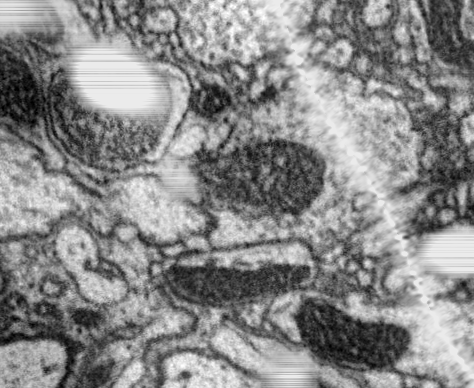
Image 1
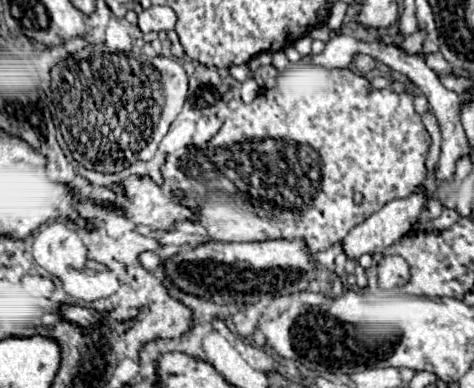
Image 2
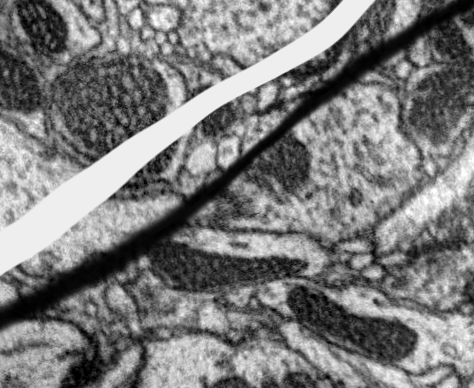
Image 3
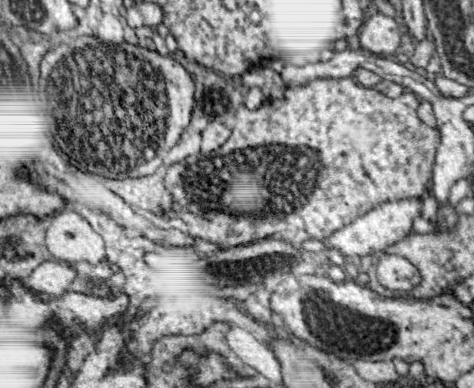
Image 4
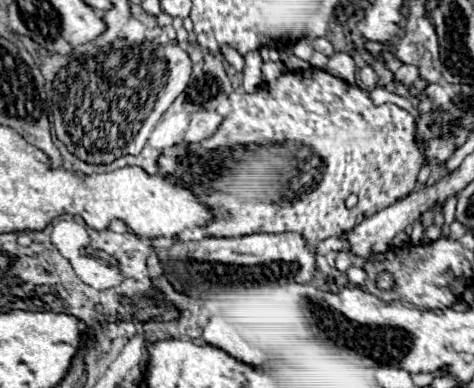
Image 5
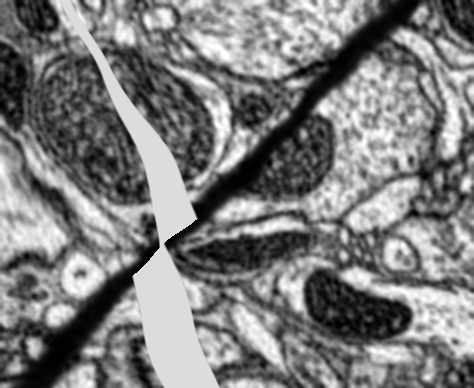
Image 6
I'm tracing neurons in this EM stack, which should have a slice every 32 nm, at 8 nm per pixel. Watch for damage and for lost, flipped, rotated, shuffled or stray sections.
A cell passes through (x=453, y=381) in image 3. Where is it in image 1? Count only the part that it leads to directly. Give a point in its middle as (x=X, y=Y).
(x=427, y=386)

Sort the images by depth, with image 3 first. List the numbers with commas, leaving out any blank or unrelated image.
3, 5, 1, 2, 6, 4

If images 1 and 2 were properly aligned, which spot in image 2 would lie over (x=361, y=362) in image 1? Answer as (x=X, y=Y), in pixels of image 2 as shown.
(x=355, y=365)

